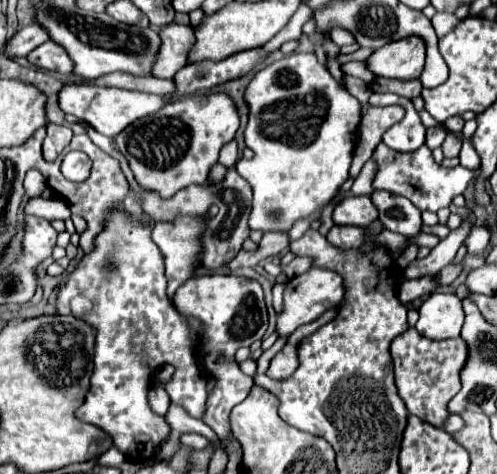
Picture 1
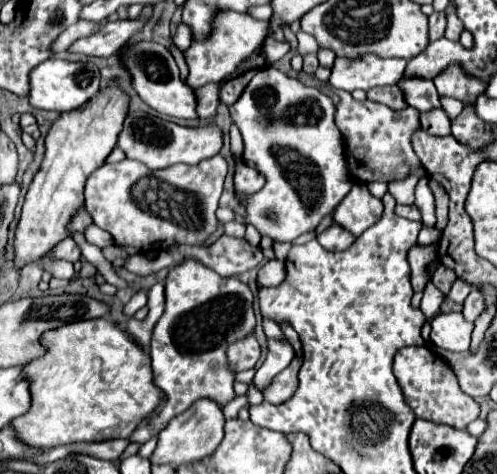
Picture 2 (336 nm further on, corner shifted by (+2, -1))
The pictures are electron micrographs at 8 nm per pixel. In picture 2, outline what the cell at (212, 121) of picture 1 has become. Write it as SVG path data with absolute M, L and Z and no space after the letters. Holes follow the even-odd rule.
M131 111L131 113L127 113L127 119L125 119L117 145L125 151L125 155L129 159L141 161L149 169L163 169L163 167L171 167L177 163L197 165L203 159L217 155L223 145L223 135L217 125L191 129L191 127L175 125L175 123L155 117L155 115L149 115L145 111Z

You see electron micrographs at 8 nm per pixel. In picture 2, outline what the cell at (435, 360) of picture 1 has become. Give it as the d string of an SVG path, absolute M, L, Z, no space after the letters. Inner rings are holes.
M421 345L399 349L393 361L393 373L405 393L409 407L415 411L417 417L435 423L445 423L457 429L465 429L471 421L477 419L479 415L477 401L461 391L451 367L441 357L437 357L429 347Z

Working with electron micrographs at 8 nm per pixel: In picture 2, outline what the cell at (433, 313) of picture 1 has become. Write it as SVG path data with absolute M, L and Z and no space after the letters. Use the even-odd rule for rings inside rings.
M439 313L431 319L431 327L433 345L455 353L469 349L473 325L465 321L461 313Z

